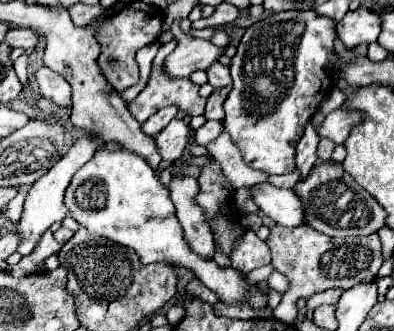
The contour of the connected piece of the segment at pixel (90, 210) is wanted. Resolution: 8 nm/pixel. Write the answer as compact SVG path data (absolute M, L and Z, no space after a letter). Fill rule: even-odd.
M99 148L97 154L85 166L81 166L81 170L77 170L67 186L65 206L69 208L69 214L91 234L133 248L143 264L171 262L175 266L185 266L225 304L247 304L247 294L253 284L249 284L239 270L222 268L213 259L204 259L189 250L183 238L183 228L175 216L169 190L159 182L155 170L141 156L123 148ZM210 279L211 282L206 282Z

